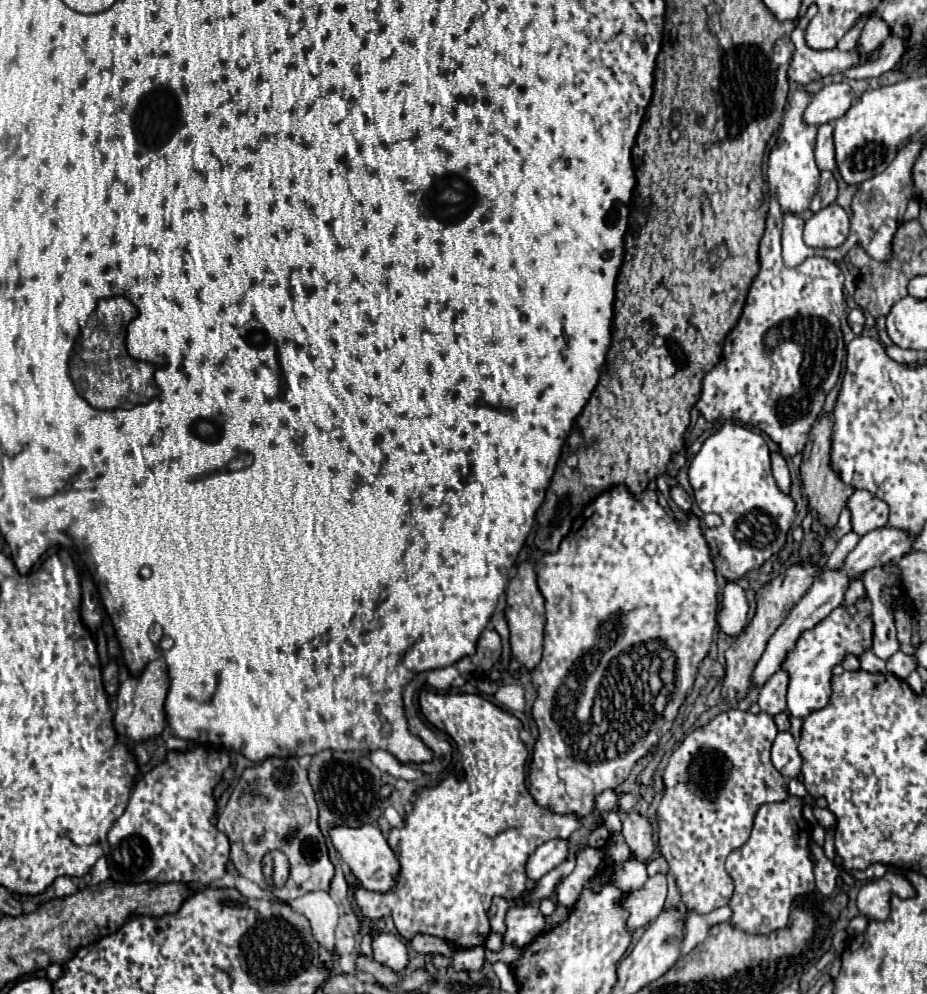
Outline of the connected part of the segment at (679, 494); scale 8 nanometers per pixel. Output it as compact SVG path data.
M673 487L673 489L671 489L671 497L673 497L673 501L677 503L677 507L679 507L683 513L687 513L687 511L691 509L691 497L689 497L681 487Z

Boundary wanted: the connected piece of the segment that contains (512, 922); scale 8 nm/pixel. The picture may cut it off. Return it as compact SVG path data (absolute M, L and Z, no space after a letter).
M525 903L525 905L515 905L507 911L507 931L503 935L503 941L507 945L523 947L539 935L539 931L545 929L545 917L539 911L539 907Z

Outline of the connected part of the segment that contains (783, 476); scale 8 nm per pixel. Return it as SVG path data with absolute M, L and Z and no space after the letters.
M773 453L771 455L771 465L773 465L773 477L775 477L779 489L783 493L789 493L791 491L791 477L789 477L789 467L787 467L785 459L779 453Z

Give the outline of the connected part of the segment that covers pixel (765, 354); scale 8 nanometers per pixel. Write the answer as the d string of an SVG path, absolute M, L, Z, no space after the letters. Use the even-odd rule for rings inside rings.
M767 217L767 229L759 247L761 271L751 283L739 323L725 339L721 363L717 363L703 379L703 391L695 407L707 421L725 417L759 427L779 445L785 457L793 457L803 451L811 425L823 409L825 395L839 379L845 345L839 315L833 311L833 305L841 303L843 273L833 261L823 257L805 259L793 269L787 267L781 255L781 233L783 217Z

